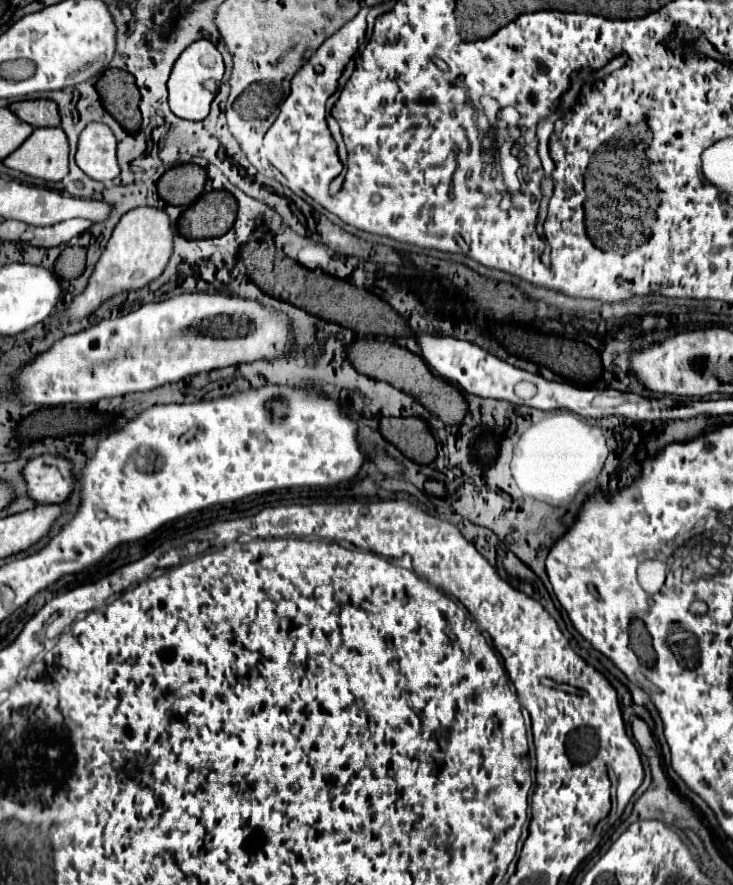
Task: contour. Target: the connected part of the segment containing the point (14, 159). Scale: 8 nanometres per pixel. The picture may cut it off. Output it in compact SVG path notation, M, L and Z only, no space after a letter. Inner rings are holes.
M57 126L33 130L33 134L13 154L9 154L3 164L33 178L61 182L69 174L67 158L69 144L65 132Z

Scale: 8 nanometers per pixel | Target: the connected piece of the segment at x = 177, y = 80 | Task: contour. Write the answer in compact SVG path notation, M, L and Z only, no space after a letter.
M197 40L191 46L183 50L183 54L177 58L167 88L169 88L169 108L177 118L201 122L205 116L209 116L209 106L217 94L219 82L223 78L225 66L219 50L209 40Z

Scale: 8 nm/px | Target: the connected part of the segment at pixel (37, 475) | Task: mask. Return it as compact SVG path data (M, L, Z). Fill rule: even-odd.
M41 456L33 458L23 468L23 480L27 484L27 496L35 504L65 502L71 488L71 464L63 458Z

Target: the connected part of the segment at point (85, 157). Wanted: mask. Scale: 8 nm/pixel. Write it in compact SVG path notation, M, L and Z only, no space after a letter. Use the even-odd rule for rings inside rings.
M91 122L79 136L77 146L77 166L93 180L111 182L119 176L117 156L115 156L115 136L107 124Z

